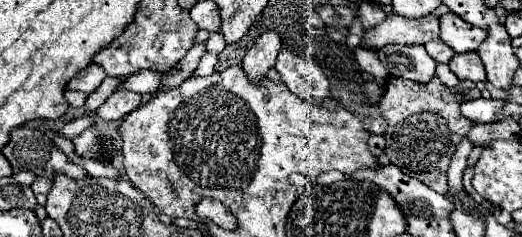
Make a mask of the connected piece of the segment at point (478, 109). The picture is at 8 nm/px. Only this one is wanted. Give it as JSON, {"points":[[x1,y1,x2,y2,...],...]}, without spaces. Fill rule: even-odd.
{"points":[[470,99,460,105,460,113,472,123,492,123,500,105,494,99]]}

